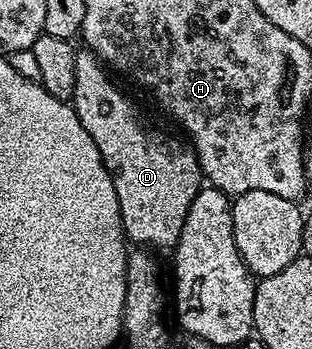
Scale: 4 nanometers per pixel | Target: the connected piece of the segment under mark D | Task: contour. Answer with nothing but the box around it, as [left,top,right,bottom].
[70,52,202,251]

